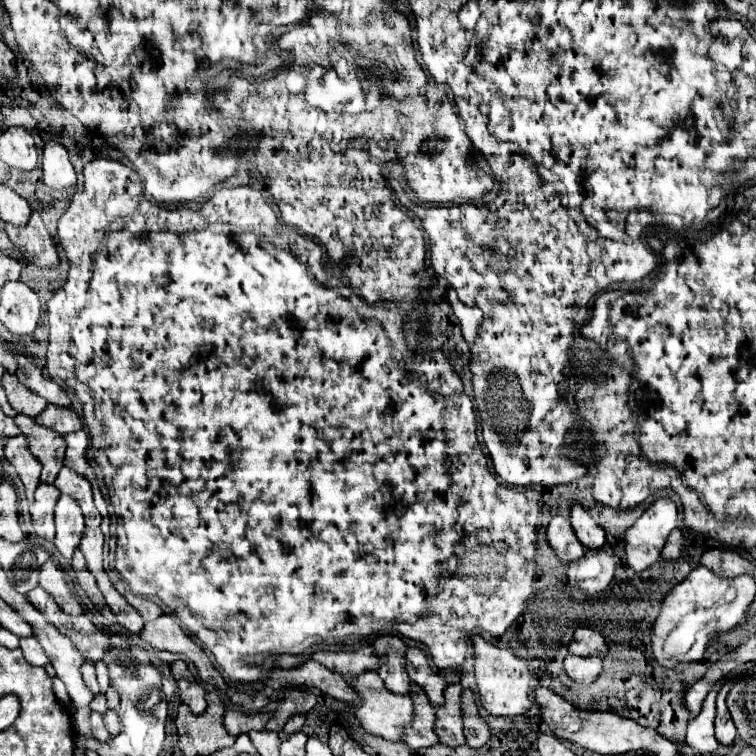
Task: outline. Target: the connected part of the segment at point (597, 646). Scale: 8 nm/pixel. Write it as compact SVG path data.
M580 625L574 633L572 643L568 645L570 655L576 657L606 657L608 655L608 643L602 637L600 631L588 625Z

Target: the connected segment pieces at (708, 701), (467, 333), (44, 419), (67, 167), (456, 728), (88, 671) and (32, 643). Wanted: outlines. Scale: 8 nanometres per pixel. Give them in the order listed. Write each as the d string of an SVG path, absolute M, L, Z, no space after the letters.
M716 689L708 693L704 699L700 715L688 723L688 735L686 735L686 745L700 755L710 755L718 749L718 741L714 737L714 715L716 715Z
M450 289L448 291L448 299L450 299L450 305L460 321L460 327L462 327L462 335L468 343L472 343L476 339L476 333L478 333L478 327L480 327L480 321L482 321L482 313L478 307L468 307L464 305L458 297L456 297L456 291Z
M48 405L44 409L44 413L40 413L40 417L36 417L34 421L42 427L48 427L48 429L60 433L60 435L82 429L82 423L80 423L78 415L72 409L58 407L58 405Z
M46 145L42 153L44 183L56 191L76 187L76 173L68 159L68 151L62 145Z
M448 685L444 689L444 705L436 711L436 735L442 745L458 747L464 745L462 717L460 717L460 685Z
M84 663L84 665L82 665L82 679L84 679L84 683L86 683L88 691L90 691L92 695L98 695L98 683L96 683L96 669L94 669L94 665L92 665L92 663Z
M24 637L24 639L20 639L20 649L22 649L22 653L24 653L24 657L26 657L26 661L30 665L44 667L48 663L48 657L46 657L42 645L36 641L36 637Z

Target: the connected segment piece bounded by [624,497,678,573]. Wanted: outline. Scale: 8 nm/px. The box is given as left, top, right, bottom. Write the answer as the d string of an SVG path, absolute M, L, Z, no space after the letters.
M672 499L654 501L626 531L626 563L636 573L658 561L670 531L678 525L678 509Z

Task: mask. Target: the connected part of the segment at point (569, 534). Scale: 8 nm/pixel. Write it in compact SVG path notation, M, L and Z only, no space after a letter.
M556 515L548 525L548 543L558 555L562 565L568 565L584 555L584 547L580 545L570 521L562 515Z

